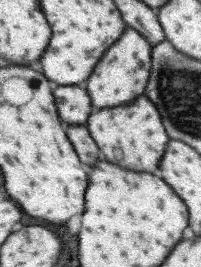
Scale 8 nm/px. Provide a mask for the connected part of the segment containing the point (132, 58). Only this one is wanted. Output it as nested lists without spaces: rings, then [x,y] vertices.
[[[129,26],[123,30],[123,36],[111,48],[107,48],[105,56],[101,56],[91,76],[82,84],[89,94],[93,110],[113,108],[144,94],[149,78],[149,68],[151,68],[150,50],[151,45],[147,42],[147,38],[143,38],[137,30]]]

